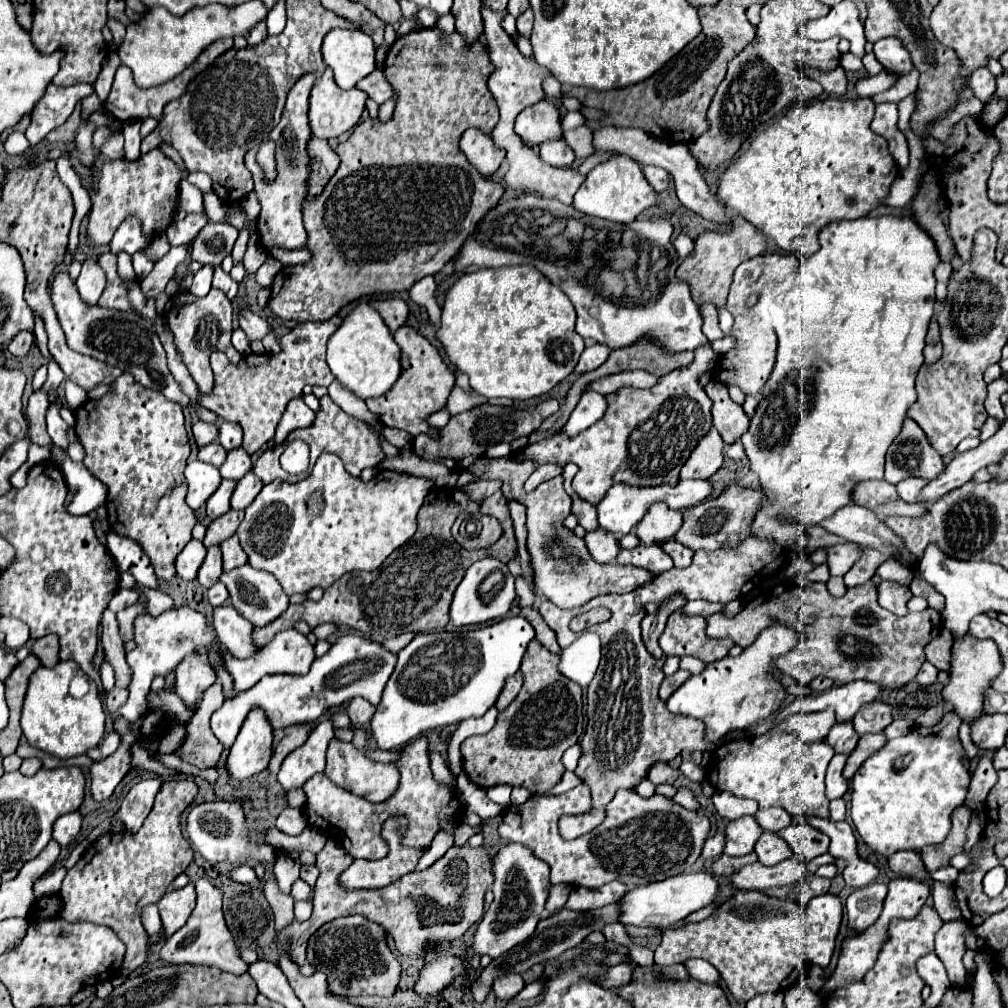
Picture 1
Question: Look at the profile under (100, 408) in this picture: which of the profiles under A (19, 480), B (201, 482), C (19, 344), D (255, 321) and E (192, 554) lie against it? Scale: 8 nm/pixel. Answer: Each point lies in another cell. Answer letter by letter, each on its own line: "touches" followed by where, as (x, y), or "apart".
A: apart
B: touches (187, 488)
C: apart
D: apart
E: touches (178, 555)

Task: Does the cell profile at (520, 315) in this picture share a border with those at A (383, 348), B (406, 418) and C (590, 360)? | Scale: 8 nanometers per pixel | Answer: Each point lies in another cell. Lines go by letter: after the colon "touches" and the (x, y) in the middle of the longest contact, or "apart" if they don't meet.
A: apart
B: touches (447, 360)
C: touches (580, 356)

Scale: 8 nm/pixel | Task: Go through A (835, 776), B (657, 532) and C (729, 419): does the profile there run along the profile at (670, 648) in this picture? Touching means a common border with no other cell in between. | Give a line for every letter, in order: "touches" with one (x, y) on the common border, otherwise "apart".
A: apart
B: apart
C: apart

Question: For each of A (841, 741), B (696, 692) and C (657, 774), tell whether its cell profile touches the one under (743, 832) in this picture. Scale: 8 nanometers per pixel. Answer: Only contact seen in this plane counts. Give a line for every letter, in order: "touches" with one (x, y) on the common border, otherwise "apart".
A: apart
B: apart
C: apart

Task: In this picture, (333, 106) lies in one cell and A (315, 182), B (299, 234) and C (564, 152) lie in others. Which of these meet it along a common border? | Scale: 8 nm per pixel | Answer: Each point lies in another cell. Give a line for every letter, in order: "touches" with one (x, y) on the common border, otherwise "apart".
A: touches (320, 137)
B: touches (309, 106)
C: apart

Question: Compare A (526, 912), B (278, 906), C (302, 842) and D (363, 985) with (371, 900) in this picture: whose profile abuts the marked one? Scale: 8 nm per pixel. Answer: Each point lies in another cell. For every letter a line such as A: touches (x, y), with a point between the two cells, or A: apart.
A: touches (492, 873)
B: touches (286, 927)
C: touches (323, 846)
D: touches (345, 916)

